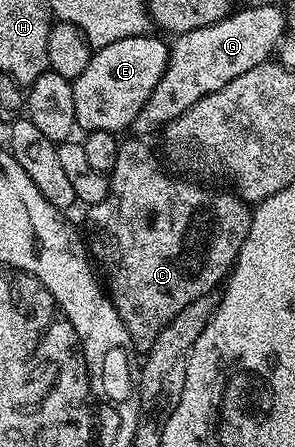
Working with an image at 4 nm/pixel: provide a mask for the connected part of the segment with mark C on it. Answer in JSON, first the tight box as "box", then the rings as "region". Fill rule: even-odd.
{"box":[85,138,252,352],"region":[[[130,138],[119,145],[115,166],[108,173],[108,179],[107,195],[85,211],[85,233],[92,247],[93,261],[100,267],[109,300],[128,332],[130,342],[146,352],[159,332],[181,310],[188,308],[192,300],[213,293],[234,269],[240,248],[250,231],[252,210],[250,206],[242,210],[240,197],[218,198],[218,194],[202,194],[202,190],[194,190],[194,186],[178,186],[178,176],[162,174],[153,152],[138,138]]]}

